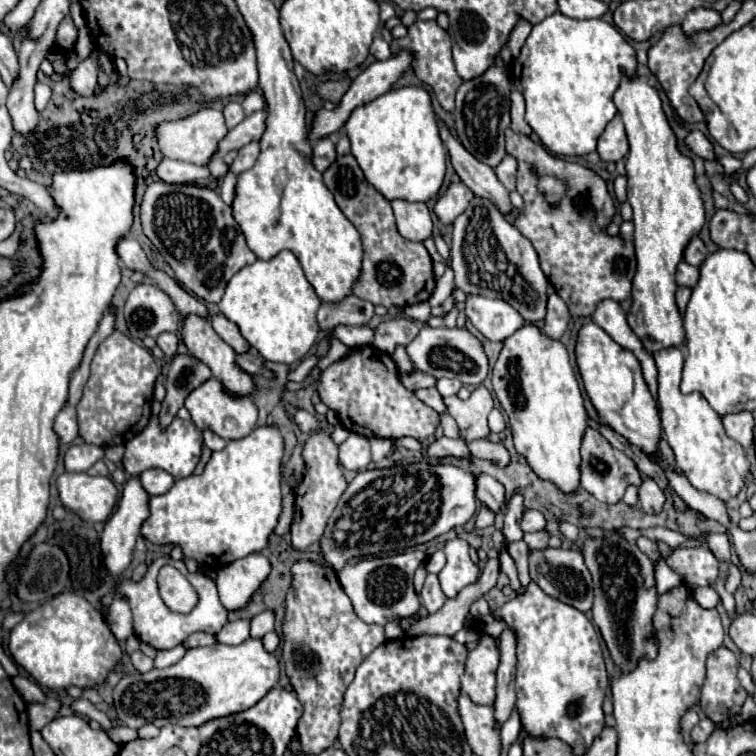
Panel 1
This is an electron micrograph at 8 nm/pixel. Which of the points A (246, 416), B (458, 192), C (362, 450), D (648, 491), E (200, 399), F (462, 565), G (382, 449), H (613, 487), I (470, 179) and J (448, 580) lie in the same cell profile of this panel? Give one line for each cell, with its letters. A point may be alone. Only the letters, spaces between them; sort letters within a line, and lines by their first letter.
A E
B
C
D
F J
G
H
I

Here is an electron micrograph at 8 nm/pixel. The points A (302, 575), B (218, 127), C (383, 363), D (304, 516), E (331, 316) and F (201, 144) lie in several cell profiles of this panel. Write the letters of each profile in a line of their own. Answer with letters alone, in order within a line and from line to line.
A
B F
C
D
E

